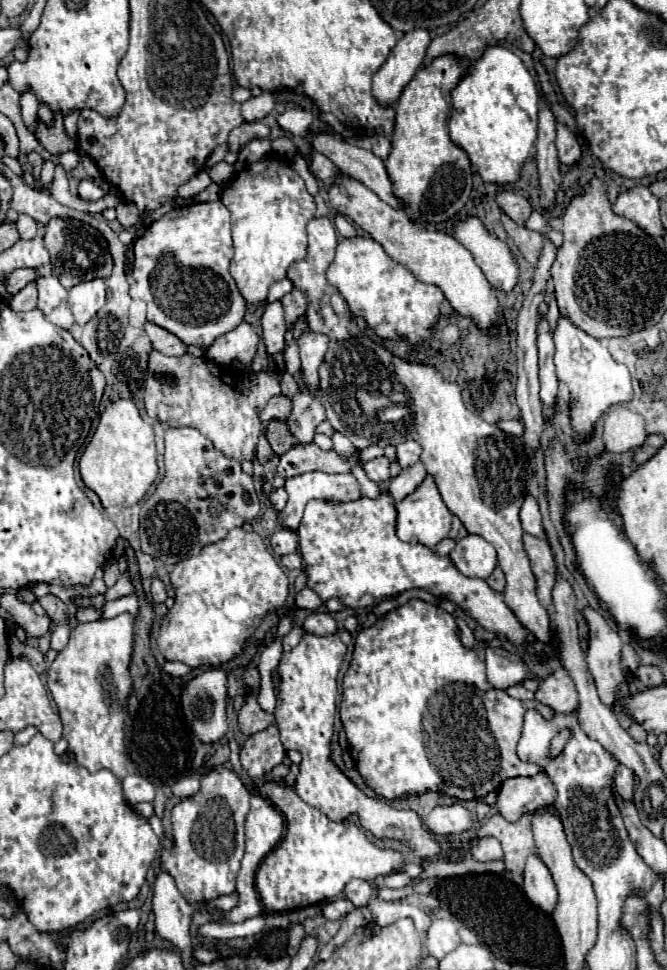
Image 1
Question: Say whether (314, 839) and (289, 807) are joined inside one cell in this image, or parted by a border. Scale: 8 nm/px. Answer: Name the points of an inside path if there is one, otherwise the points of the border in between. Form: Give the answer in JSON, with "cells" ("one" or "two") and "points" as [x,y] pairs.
{"cells":"one","points":[[305,821]]}

